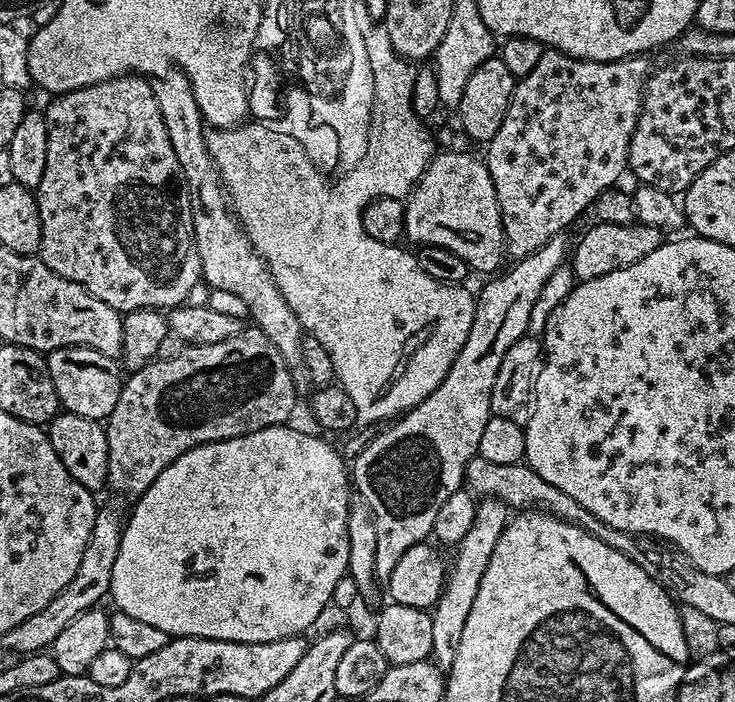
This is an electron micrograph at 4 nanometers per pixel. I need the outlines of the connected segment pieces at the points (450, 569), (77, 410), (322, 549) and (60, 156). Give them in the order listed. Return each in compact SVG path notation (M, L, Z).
M484 498L476 505L474 523L462 537L462 542L454 545L456 557L447 565L444 579L444 593L438 598L435 608L431 609L434 626L434 642L431 659L441 670L452 666L456 653L456 644L462 638L462 626L466 626L466 617L470 614L470 606L474 606L474 597L478 594L478 586L482 586L482 574L486 574L486 565L490 563L490 554L494 554L494 546L498 546L498 538L502 530L506 530L510 519L510 509L501 500Z
M56 348L47 353L46 359L61 409L82 418L107 421L118 402L122 387L121 365L113 357L98 354L98 350L93 348Z
M288 424L254 430L245 436L219 440L186 450L135 501L132 513L127 513L122 542L118 546L118 559L114 561L114 578L110 600L119 611L147 625L156 626L170 638L201 636L211 640L229 640L243 644L274 642L282 638L300 636L311 629L322 608L332 603L334 586L348 571L350 538L346 530L348 501L350 499L350 472L346 460L330 445L308 432L299 432Z
M140 74L115 76L73 92L61 92L53 100L56 101L42 112L46 122L46 170L42 174L42 182L34 189L42 224L38 253L40 259L46 266L50 266L50 270L54 270L54 274L82 285L87 292L94 294L94 298L98 298L98 302L106 302L106 306L110 306L118 313L143 308L171 310L181 307L194 284L202 280L200 259L196 239L192 233L192 207L188 197L188 183L184 180L182 166L178 166L178 158L174 158L174 146L170 146L170 134L166 134L162 114L158 114L158 102L154 102L151 83Z

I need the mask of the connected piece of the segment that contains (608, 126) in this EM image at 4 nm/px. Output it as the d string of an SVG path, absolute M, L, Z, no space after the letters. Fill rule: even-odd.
M546 50L538 61L538 66L530 70L530 74L519 77L516 89L510 98L510 106L506 110L506 118L502 118L502 126L498 126L498 134L487 141L488 156L486 163L488 173L496 191L496 201L500 207L502 230L504 231L504 252L512 255L513 261L526 258L534 250L538 250L547 240L561 235L584 211L586 213L593 207L595 201L606 190L611 189L620 175L625 175L628 166L628 146L634 132L636 119L640 113L640 103L644 97L644 83L648 81L650 67L648 68L647 55L627 56L625 60L611 60L610 62L594 62L593 60L579 60L561 52Z

